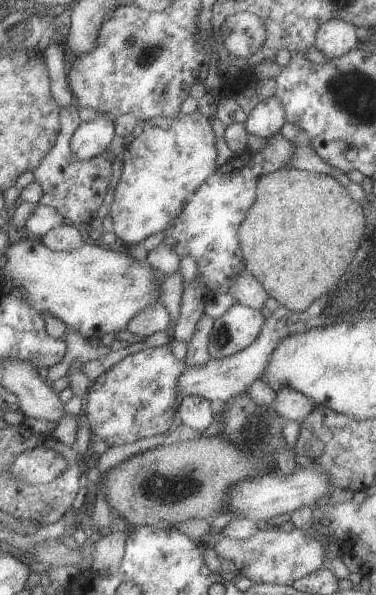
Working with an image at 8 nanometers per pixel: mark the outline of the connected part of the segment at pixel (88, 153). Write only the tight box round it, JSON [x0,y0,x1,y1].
[74,115,117,160]

